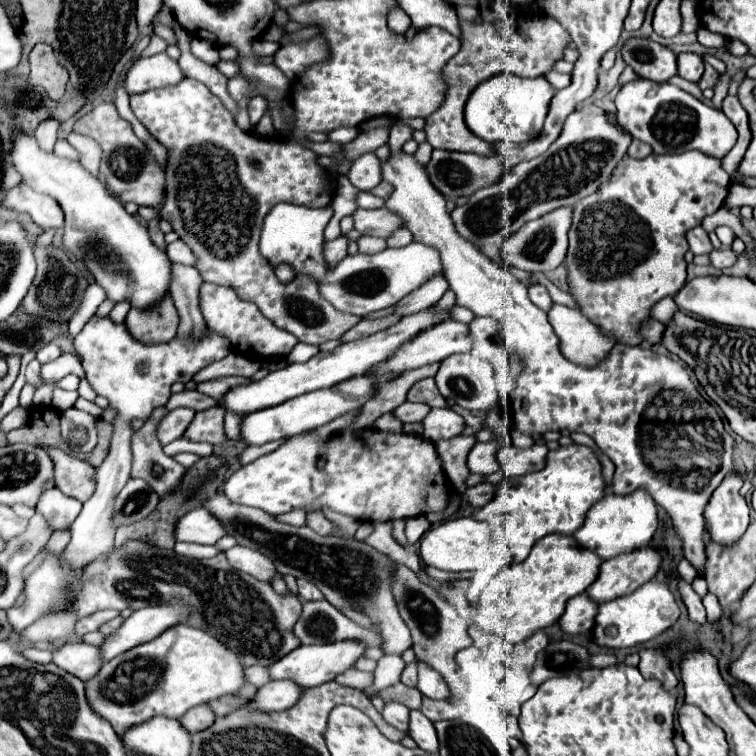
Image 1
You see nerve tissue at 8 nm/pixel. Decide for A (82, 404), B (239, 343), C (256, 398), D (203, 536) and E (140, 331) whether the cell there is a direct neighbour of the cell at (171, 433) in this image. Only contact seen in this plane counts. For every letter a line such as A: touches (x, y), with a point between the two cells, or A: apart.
A: apart
B: apart
C: apart
D: apart
E: apart

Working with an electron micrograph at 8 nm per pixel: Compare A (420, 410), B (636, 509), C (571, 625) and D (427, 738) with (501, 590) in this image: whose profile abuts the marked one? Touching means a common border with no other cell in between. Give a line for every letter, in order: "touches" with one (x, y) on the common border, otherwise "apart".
A: apart
B: touches (587, 548)
C: touches (566, 605)
D: apart

